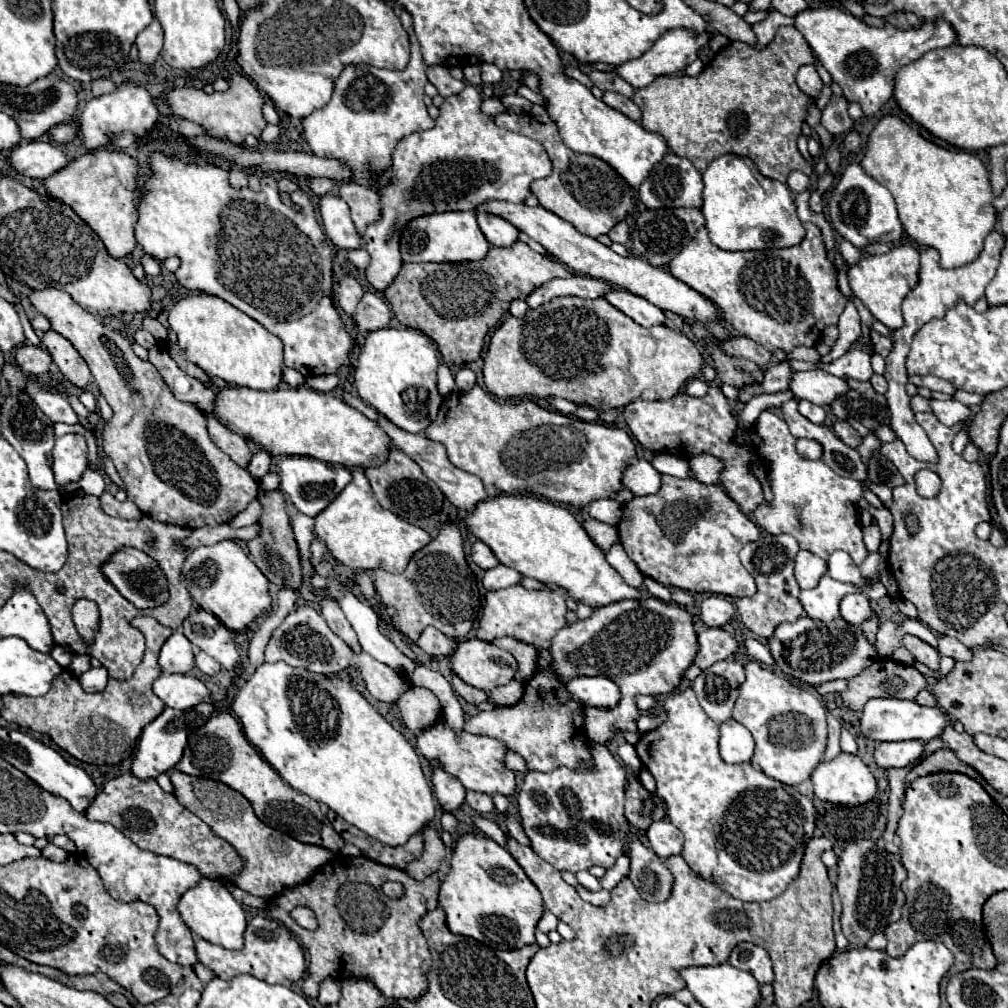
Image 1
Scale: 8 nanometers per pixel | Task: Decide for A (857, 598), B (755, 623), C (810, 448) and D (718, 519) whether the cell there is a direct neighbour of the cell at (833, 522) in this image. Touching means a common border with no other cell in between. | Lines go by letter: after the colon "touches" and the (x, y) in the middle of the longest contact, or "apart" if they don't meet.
A: apart
B: touches (786, 534)
C: touches (802, 455)
D: touches (756, 523)

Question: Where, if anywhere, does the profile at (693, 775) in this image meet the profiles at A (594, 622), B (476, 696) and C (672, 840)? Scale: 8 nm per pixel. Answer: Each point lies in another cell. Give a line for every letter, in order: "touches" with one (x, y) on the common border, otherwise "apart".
A: touches (671, 692)
B: apart
C: touches (680, 830)

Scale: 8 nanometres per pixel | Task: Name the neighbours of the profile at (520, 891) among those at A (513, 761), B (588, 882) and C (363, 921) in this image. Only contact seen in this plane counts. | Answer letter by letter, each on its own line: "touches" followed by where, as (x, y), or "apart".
A: apart
B: apart
C: touches (438, 894)

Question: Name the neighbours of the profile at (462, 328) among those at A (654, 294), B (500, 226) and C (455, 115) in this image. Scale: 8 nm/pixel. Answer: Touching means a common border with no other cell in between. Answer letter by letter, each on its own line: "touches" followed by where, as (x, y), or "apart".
A: touches (564, 264)
B: touches (506, 245)
C: touches (394, 277)

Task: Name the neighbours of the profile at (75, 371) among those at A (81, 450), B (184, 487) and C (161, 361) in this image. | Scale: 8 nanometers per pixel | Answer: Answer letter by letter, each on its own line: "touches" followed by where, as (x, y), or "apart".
A: apart
B: touches (75, 350)
C: apart

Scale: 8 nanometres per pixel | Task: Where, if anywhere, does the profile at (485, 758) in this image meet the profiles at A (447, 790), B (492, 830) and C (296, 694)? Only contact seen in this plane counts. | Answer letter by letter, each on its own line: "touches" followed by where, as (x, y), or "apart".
A: touches (452, 775)
B: apart
C: touches (415, 748)

